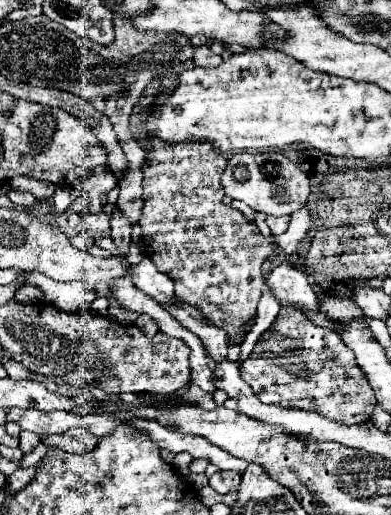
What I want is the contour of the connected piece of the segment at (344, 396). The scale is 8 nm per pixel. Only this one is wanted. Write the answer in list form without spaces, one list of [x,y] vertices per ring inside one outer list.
[[[281,306],[275,322],[261,334],[249,358],[239,366],[243,380],[265,404],[297,406],[347,426],[363,424],[371,418],[375,394],[357,366],[355,354],[335,330],[311,324],[297,308]]]

